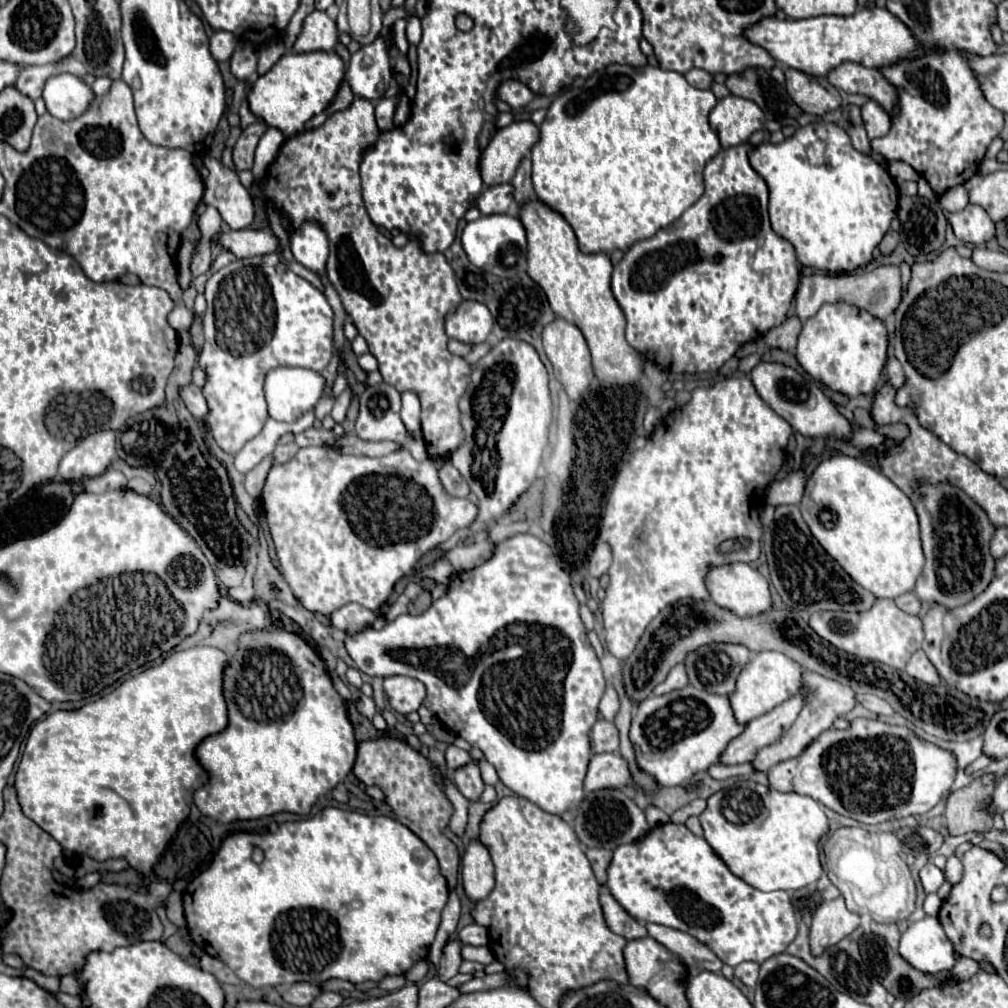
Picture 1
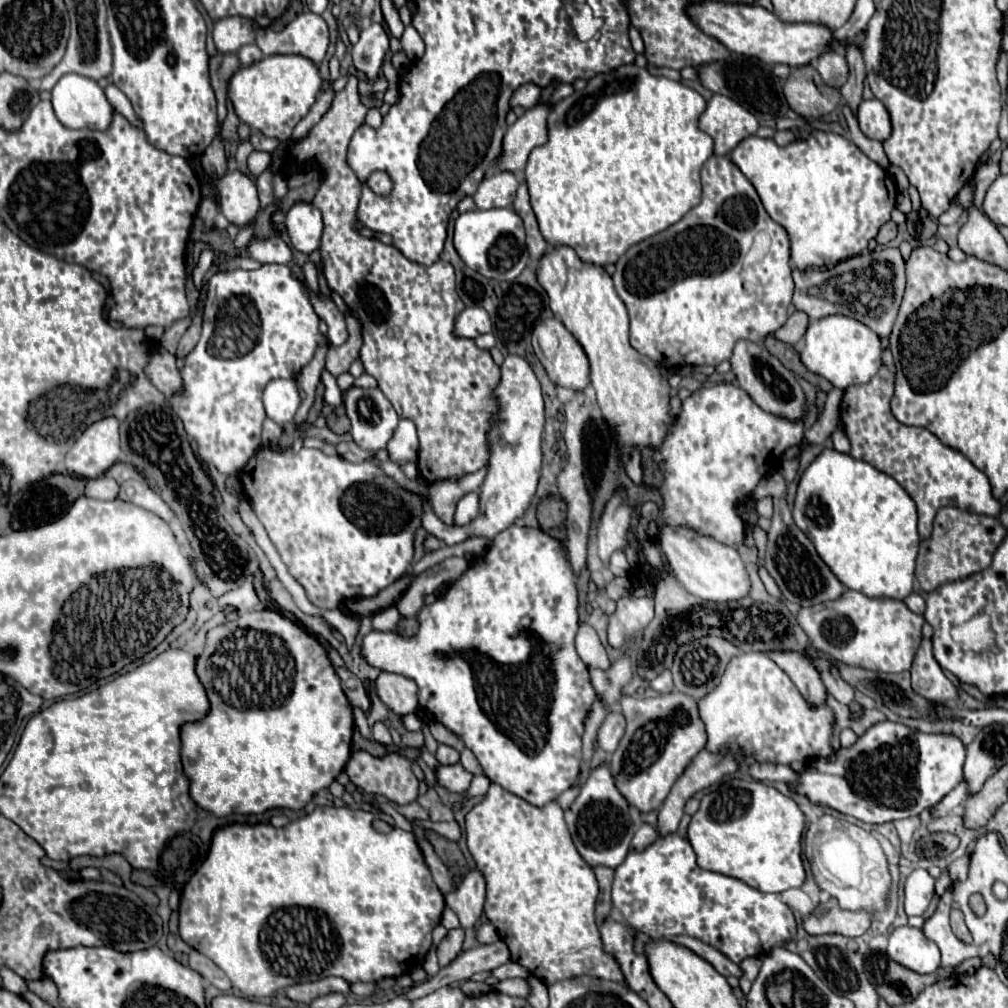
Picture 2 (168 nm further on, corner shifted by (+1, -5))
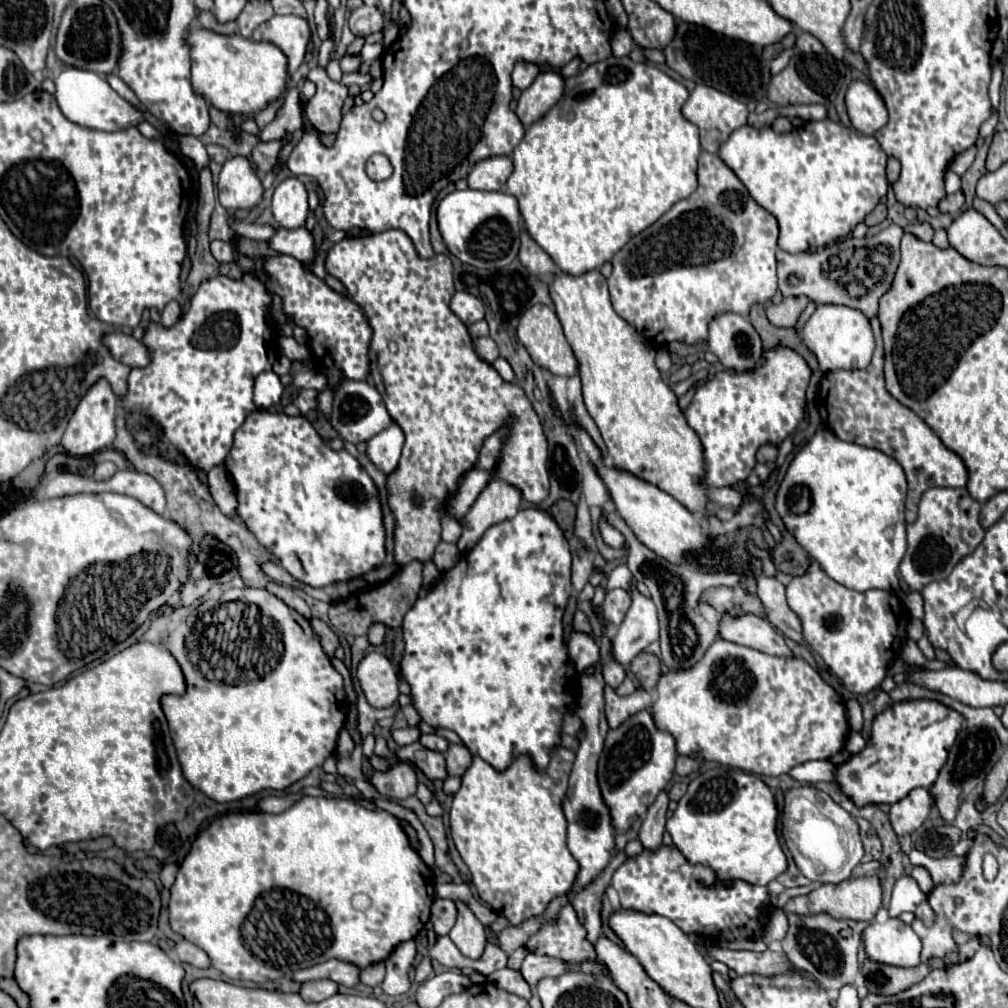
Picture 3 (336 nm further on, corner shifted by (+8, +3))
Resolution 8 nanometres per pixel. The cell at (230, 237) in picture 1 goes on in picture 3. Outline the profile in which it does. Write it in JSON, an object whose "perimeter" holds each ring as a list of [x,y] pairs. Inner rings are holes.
{"perimeter":[[[306,227],[300,229],[278,229],[274,237],[268,241],[270,249],[282,255],[296,257],[298,261],[312,261],[314,259],[314,241]]]}

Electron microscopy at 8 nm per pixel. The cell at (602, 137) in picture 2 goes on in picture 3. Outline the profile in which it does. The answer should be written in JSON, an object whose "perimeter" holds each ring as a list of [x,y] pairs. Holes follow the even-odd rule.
{"perimeter":[[[608,57],[604,61],[598,61],[594,65],[588,65],[582,73],[568,77],[564,85],[562,99],[530,129],[526,131],[520,145],[514,149],[512,161],[514,161],[514,173],[510,175],[506,183],[506,191],[518,199],[520,213],[526,225],[526,231],[530,237],[554,259],[554,263],[568,275],[582,275],[592,269],[600,269],[606,261],[614,257],[616,251],[620,251],[630,237],[638,235],[646,227],[650,227],[654,221],[658,221],[674,203],[680,199],[686,199],[690,193],[696,191],[696,161],[700,155],[700,137],[696,125],[692,125],[682,115],[682,107],[688,99],[688,89],[668,77],[664,71],[648,65],[648,63],[636,63],[630,57]]]}

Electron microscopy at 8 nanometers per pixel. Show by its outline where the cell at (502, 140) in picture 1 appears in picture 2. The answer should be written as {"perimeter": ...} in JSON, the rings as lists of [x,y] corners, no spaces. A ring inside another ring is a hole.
{"perimeter":[[[537,103],[507,129],[503,139],[503,153],[497,161],[501,171],[523,169],[531,149],[547,141],[547,115],[551,109],[553,105],[549,103]]]}

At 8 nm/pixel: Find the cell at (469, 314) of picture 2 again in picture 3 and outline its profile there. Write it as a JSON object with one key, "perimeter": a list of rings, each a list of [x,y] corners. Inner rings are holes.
{"perimeter":[[[458,291],[452,297],[450,309],[460,321],[464,321],[464,325],[472,325],[472,323],[484,319],[484,305],[482,305],[482,301],[478,297],[472,297],[470,293],[464,293],[464,291]]]}

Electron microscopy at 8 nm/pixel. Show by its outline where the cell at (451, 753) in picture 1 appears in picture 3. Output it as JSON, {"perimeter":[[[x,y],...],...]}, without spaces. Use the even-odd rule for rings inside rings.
{"perimeter":[[[430,733],[430,735],[422,735],[420,737],[420,743],[426,747],[426,749],[432,749],[432,751],[440,751],[444,753],[448,749],[448,741],[436,733]]]}

